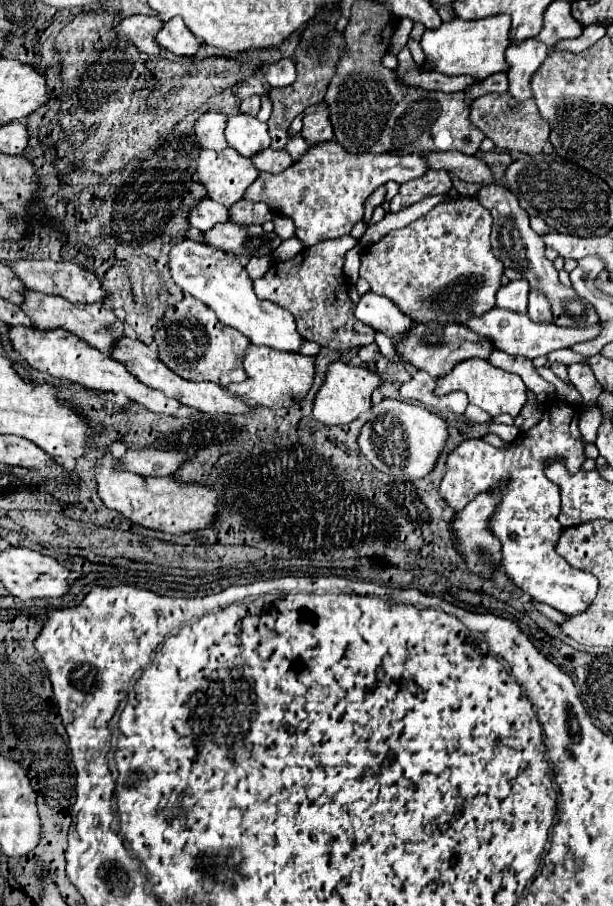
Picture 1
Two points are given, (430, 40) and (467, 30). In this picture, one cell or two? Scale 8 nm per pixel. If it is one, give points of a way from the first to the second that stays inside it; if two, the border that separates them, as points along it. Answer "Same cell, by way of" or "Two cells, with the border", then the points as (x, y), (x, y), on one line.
Same cell, by way of (450, 34)

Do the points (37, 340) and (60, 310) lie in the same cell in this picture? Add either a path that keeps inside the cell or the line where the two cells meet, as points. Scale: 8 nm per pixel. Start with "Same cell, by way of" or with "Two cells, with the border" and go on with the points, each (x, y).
Two cells, with the border (35, 328), (69, 331), (86, 341), (88, 345), (98, 349), (98, 351), (110, 354)

